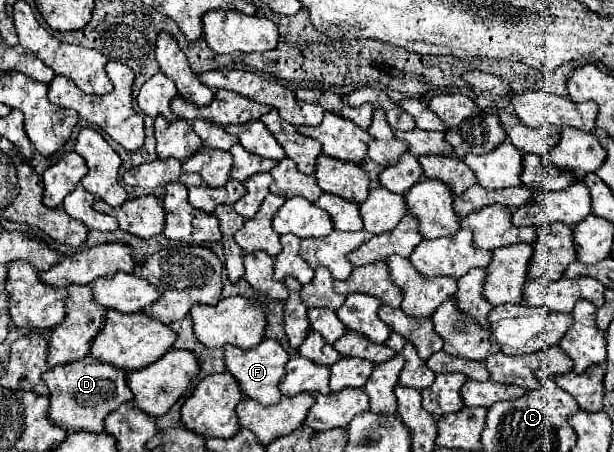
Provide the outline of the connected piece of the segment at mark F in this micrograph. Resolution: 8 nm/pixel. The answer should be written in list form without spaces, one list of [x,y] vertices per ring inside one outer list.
[[[265,338],[259,346],[255,346],[251,350],[239,350],[235,346],[225,346],[223,352],[225,352],[227,372],[237,380],[241,392],[247,398],[253,398],[265,406],[277,404],[281,400],[281,392],[279,392],[277,384],[285,374],[285,364],[289,360],[289,354],[283,350],[283,346],[277,340]]]

